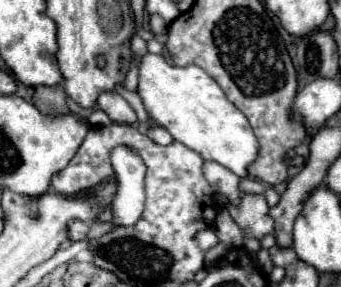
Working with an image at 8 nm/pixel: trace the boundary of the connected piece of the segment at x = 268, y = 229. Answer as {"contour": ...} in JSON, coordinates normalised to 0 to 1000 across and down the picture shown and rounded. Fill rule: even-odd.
{"contour":[[[707,672],[701,714],[666,714],[683,770],[707,791],[713,812],[736,812],[748,826],[777,826],[801,812],[801,763],[789,756],[789,714],[771,679]]]}

